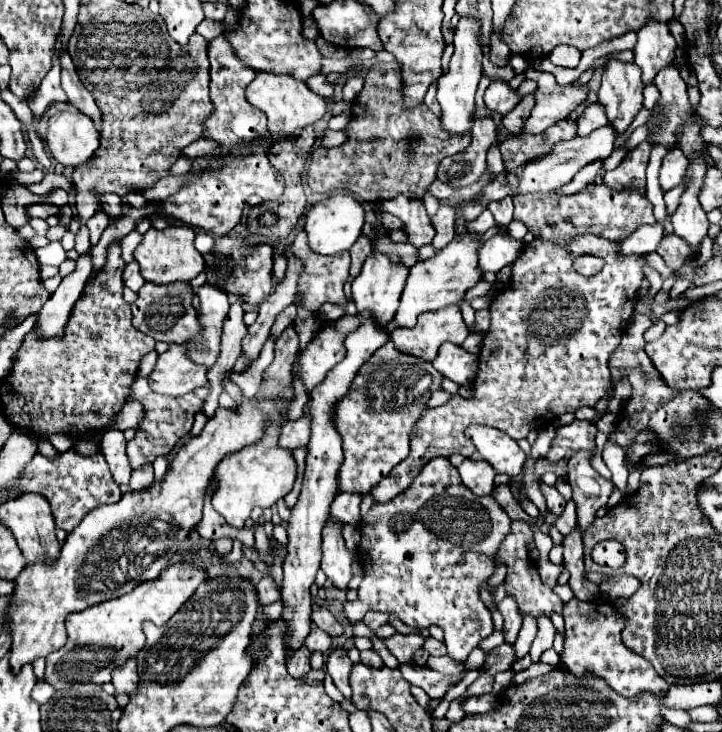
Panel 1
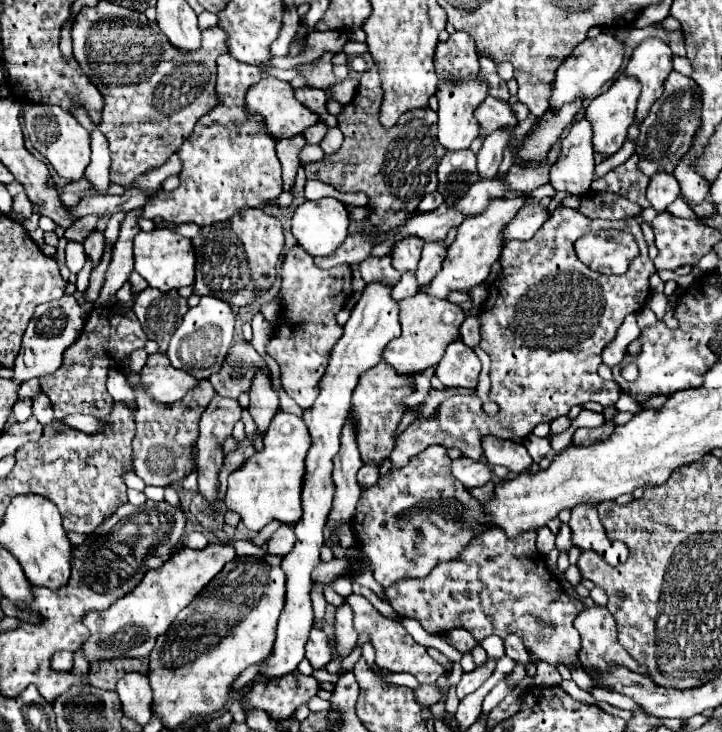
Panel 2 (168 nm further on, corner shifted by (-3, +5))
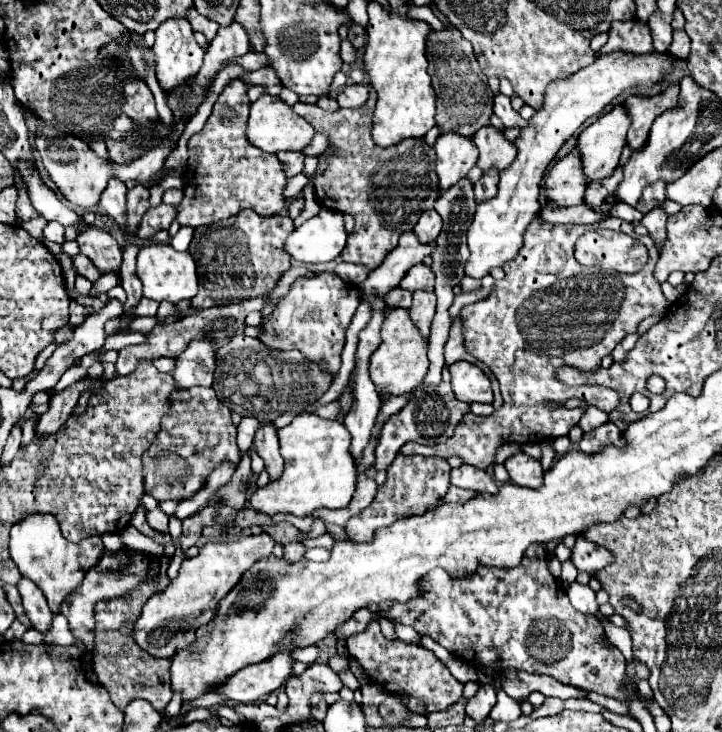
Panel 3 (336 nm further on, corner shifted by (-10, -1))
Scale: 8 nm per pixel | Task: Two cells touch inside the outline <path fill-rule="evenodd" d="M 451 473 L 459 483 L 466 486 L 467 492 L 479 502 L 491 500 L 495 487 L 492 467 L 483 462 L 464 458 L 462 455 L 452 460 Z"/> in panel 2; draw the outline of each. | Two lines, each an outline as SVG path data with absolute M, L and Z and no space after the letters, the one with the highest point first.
M462 455L452 460L451 473L466 488L480 487L494 480L492 467L464 458Z
M492 480L480 487L466 488L467 492L471 494L472 498L479 500L479 502L491 500L492 489L495 487L495 481Z

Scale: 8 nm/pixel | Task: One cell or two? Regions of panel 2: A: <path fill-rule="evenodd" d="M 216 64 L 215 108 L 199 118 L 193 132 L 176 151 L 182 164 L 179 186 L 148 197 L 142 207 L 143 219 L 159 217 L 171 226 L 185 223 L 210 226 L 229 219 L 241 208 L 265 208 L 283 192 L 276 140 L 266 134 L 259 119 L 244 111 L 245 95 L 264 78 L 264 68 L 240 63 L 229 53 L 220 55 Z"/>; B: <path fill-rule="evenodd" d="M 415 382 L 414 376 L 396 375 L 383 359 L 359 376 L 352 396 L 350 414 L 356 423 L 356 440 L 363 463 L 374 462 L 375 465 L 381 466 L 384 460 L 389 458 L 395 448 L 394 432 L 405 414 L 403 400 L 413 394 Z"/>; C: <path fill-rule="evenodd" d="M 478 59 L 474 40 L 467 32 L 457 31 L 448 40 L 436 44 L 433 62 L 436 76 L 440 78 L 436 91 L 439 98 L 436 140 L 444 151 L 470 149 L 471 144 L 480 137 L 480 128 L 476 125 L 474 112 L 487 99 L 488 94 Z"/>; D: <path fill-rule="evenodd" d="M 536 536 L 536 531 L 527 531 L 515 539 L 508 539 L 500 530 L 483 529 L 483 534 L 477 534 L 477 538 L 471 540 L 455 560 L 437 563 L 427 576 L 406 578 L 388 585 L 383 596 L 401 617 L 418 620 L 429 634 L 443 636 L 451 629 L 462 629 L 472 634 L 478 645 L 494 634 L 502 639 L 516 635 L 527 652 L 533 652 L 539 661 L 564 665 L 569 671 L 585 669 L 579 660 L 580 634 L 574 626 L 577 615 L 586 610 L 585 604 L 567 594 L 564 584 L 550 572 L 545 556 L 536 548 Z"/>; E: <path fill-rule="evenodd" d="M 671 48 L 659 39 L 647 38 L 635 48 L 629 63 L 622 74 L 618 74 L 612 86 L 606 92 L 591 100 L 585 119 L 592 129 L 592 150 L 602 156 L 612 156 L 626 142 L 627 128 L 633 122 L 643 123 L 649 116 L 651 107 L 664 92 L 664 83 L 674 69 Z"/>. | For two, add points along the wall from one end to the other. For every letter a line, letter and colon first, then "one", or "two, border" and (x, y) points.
A: one
B: one
C: two, border (480, 74), (474, 78), (463, 78), (460, 81), (440, 80)
D: one
E: two, border (621, 74), (633, 78), (639, 85), (634, 121)

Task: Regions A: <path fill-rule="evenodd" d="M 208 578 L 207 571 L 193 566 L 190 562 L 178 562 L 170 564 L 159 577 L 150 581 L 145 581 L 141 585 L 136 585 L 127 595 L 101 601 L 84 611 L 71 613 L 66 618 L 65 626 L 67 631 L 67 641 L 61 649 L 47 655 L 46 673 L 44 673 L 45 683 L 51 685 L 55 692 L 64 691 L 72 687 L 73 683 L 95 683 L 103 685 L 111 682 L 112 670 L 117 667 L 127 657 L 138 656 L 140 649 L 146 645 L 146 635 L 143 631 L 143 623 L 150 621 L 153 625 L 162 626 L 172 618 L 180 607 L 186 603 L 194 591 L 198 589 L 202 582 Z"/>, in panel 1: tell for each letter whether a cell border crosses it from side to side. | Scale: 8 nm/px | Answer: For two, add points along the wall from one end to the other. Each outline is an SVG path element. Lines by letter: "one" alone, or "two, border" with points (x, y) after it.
A: one

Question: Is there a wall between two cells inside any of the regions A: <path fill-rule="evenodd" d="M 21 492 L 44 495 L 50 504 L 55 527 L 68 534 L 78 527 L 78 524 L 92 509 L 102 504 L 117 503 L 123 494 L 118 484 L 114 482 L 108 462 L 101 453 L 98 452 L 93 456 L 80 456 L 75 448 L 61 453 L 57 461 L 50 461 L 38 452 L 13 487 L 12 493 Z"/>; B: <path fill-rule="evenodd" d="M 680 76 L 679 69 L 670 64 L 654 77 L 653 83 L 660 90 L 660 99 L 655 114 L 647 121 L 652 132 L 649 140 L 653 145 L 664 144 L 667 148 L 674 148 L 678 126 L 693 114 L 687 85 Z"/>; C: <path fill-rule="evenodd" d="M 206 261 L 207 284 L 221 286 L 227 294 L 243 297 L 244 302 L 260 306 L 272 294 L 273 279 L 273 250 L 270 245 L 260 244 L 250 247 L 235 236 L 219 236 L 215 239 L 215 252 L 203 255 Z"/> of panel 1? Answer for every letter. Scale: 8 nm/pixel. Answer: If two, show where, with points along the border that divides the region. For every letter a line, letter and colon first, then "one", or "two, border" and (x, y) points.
A: one
B: one
C: one

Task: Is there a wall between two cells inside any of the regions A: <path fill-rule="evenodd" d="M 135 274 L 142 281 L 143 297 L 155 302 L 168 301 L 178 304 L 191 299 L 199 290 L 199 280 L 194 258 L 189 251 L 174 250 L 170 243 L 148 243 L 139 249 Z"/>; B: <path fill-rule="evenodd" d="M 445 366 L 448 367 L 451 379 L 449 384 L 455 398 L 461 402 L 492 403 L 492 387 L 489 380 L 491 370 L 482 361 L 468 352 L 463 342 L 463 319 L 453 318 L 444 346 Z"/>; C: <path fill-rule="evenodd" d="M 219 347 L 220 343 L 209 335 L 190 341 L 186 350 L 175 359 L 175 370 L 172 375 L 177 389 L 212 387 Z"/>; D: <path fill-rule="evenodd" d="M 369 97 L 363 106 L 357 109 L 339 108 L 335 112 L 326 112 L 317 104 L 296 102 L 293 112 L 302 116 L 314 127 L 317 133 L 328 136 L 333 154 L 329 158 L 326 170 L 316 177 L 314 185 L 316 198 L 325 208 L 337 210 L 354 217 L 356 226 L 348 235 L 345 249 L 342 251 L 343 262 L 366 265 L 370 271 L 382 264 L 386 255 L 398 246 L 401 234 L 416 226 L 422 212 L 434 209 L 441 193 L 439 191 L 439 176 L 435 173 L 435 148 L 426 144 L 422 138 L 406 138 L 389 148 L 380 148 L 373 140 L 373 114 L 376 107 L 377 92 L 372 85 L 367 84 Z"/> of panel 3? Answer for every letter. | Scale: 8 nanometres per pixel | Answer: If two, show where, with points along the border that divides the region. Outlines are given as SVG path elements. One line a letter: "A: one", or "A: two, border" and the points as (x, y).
A: one
B: two, border (449, 367), (454, 361), (464, 359), (477, 364), (488, 375)
C: one
D: one

